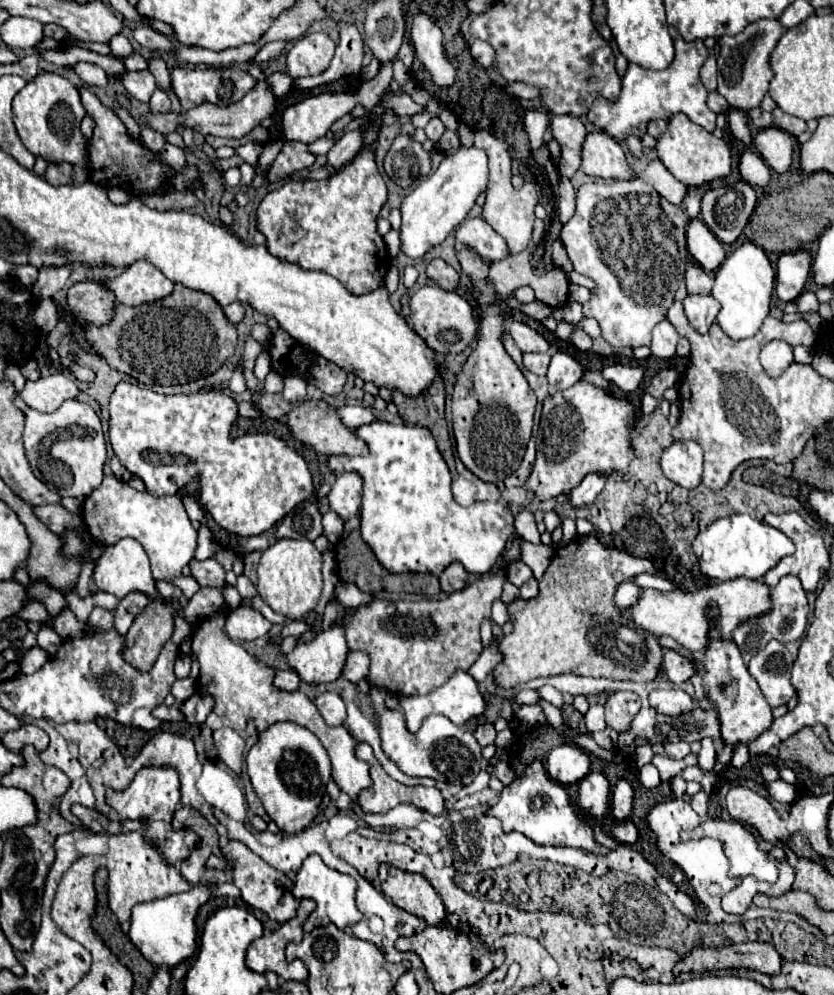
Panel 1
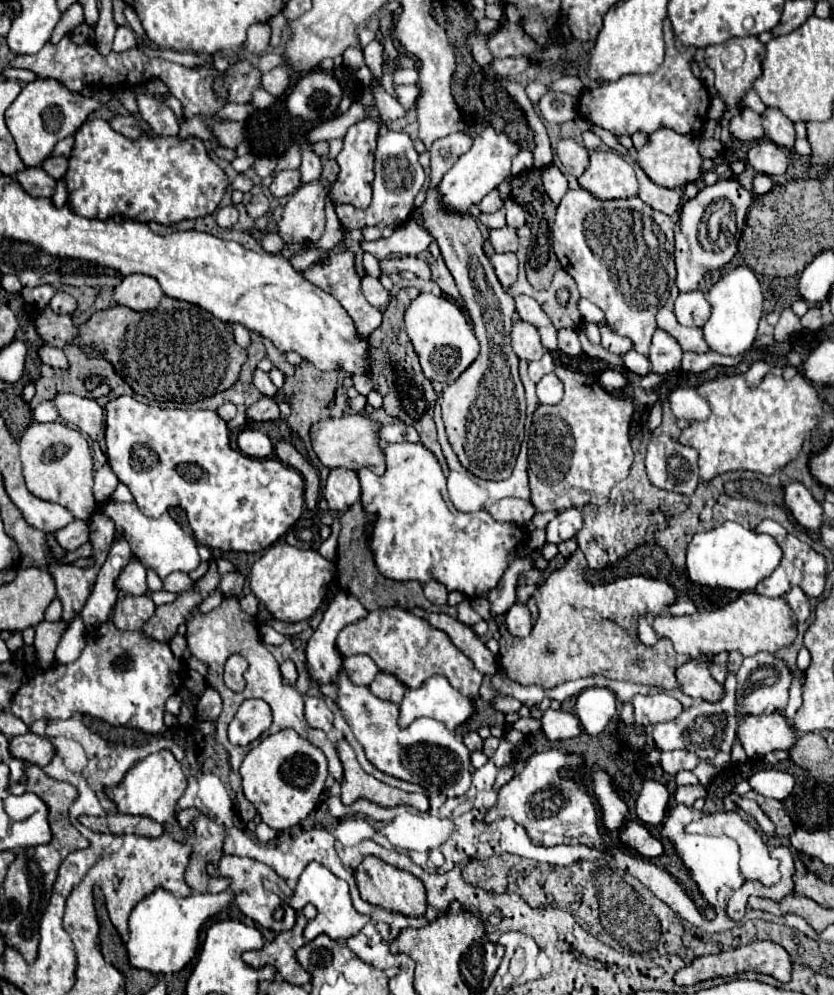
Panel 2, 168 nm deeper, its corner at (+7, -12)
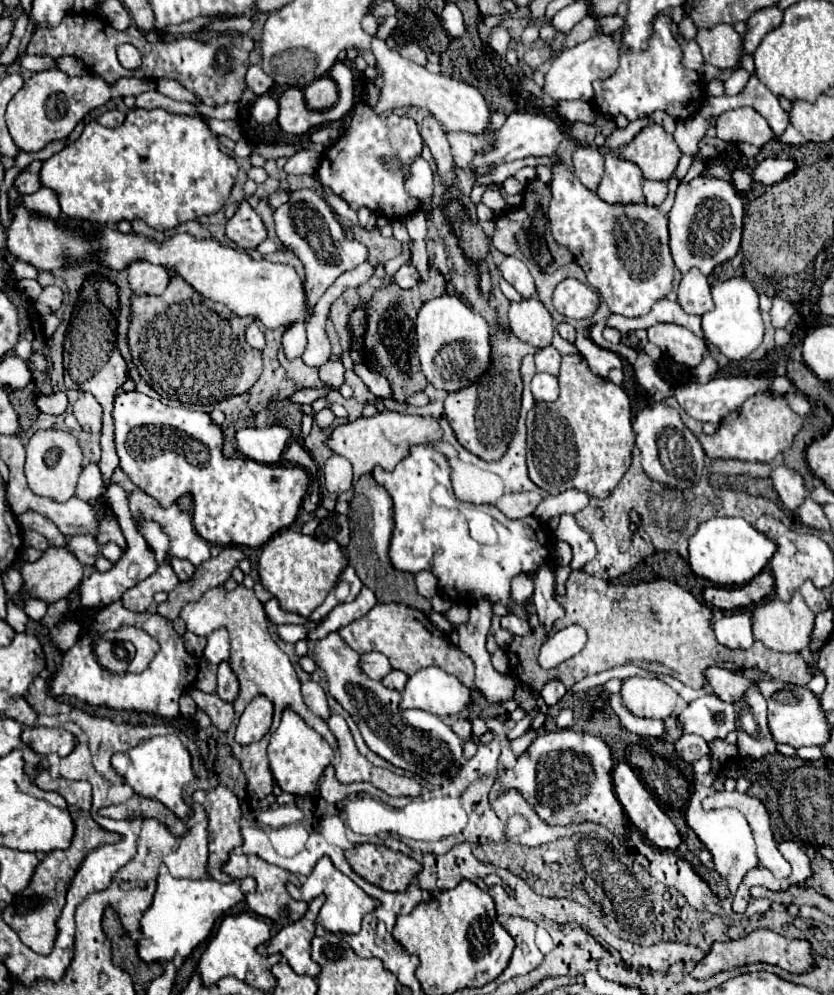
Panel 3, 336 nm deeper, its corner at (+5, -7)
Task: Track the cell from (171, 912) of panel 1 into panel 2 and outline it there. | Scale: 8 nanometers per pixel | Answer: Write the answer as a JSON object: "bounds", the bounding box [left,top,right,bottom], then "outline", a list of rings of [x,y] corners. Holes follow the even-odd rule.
{"bounds":[126,888,232,974],"outline":[[[158,888],[142,902],[138,902],[130,914],[130,938],[126,942],[130,964],[152,974],[180,972],[196,954],[198,934],[204,920],[226,908],[232,900],[232,890],[224,890],[220,894],[194,894],[176,898],[170,892]]]}

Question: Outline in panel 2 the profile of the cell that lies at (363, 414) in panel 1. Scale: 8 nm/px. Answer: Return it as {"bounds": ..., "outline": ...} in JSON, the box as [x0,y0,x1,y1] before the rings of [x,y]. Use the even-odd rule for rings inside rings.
{"bounds":[378,424,418,442],"outline":[[[380,424],[378,436],[382,442],[418,442],[418,432],[406,424]]]}

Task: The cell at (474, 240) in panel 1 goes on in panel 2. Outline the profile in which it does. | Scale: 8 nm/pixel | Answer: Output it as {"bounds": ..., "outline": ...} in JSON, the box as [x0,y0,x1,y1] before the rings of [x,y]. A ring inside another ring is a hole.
{"bounds":[490,254,518,290],"outline":[[[492,254],[490,262],[492,262],[494,270],[496,270],[496,276],[498,276],[500,284],[508,290],[514,284],[516,274],[518,274],[516,254]]]}

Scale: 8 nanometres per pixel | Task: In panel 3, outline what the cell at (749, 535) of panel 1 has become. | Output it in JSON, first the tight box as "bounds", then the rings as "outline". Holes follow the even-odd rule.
{"bounds":[688,517,776,585],"outline":[[[712,517],[710,521],[700,523],[696,533],[690,537],[688,563],[698,577],[716,585],[744,585],[766,567],[774,551],[776,545],[742,517]]]}

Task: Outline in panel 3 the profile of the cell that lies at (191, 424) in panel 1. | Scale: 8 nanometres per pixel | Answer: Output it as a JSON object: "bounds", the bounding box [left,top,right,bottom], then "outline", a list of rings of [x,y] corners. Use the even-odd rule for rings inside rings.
{"bounds":[114,391,308,547],"outline":[[[138,391],[120,393],[114,401],[114,441],[120,457],[120,469],[130,477],[138,489],[170,507],[180,495],[190,493],[194,499],[194,527],[214,545],[246,545],[262,547],[278,531],[286,529],[298,515],[300,503],[308,489],[308,475],[294,465],[264,465],[252,459],[226,459],[222,455],[222,429],[212,423],[208,413],[190,411],[180,405],[170,407]]]}

